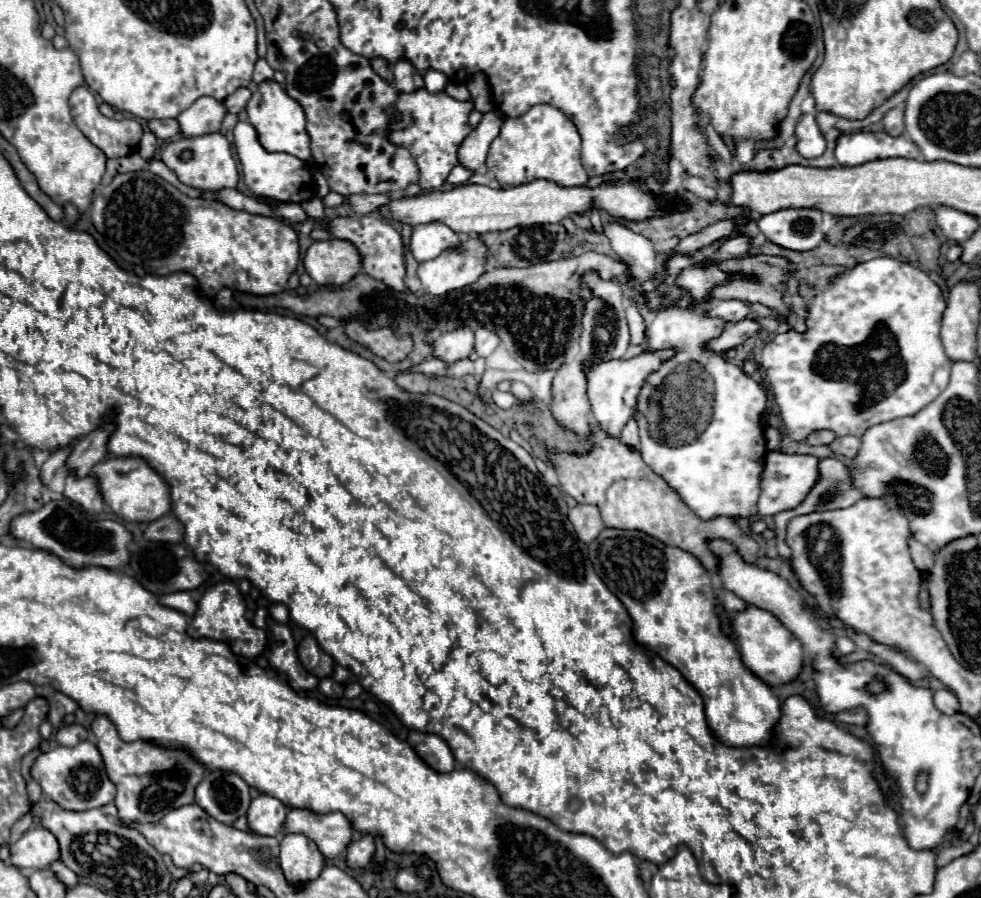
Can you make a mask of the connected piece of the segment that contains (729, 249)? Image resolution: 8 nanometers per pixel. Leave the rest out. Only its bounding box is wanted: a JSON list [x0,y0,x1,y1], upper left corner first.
[716,235,748,259]

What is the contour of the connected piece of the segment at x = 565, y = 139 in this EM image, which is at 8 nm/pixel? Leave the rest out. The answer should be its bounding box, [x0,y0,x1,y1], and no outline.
[486,105,588,187]

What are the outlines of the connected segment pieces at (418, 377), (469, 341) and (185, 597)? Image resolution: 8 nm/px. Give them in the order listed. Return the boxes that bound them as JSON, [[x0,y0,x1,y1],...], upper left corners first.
[[396,373,430,393],[432,327,474,361],[160,591,196,617]]

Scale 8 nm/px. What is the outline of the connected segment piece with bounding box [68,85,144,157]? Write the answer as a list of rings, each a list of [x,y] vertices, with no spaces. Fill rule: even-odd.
[[[76,87],[70,95],[70,113],[72,113],[72,119],[74,123],[78,125],[78,129],[96,145],[100,147],[108,157],[126,157],[130,153],[136,151],[138,143],[140,143],[140,137],[142,137],[142,125],[136,121],[136,119],[122,119],[122,121],[116,121],[116,119],[108,119],[104,117],[100,111],[98,111],[98,103],[94,99],[94,95],[90,93],[88,87]]]

